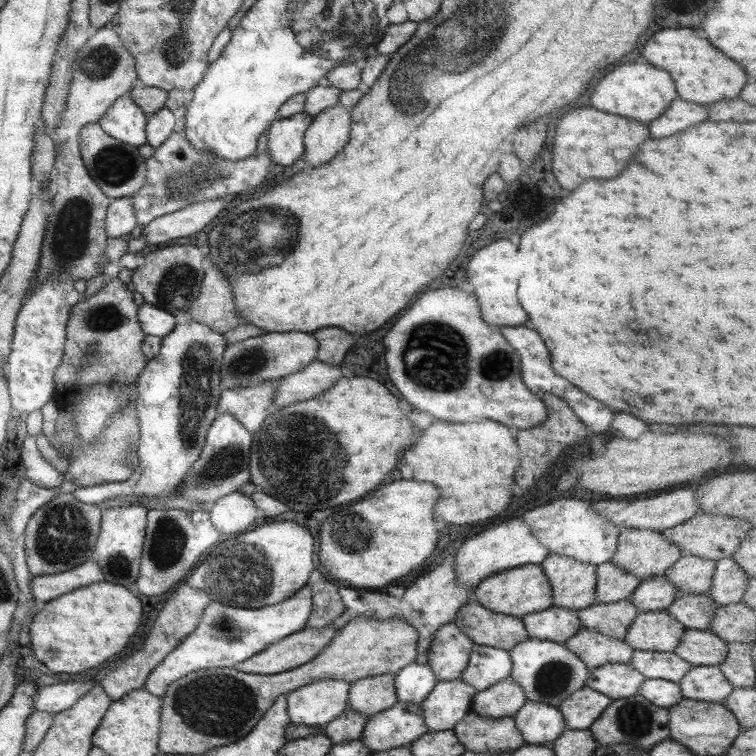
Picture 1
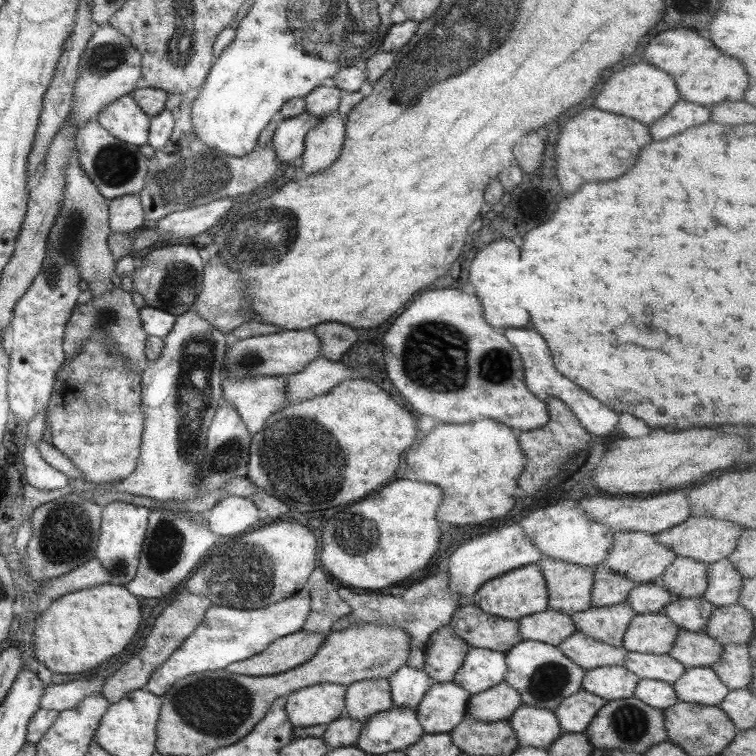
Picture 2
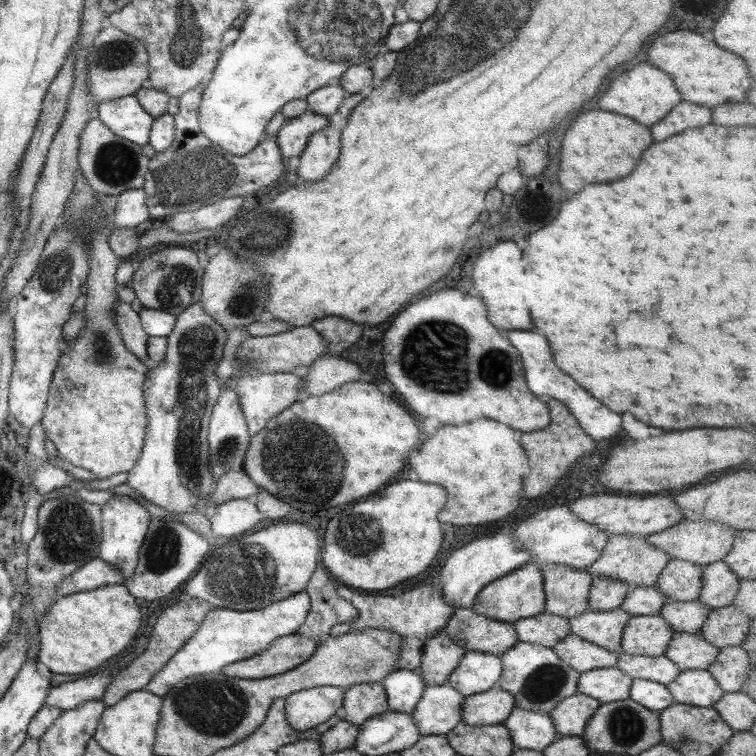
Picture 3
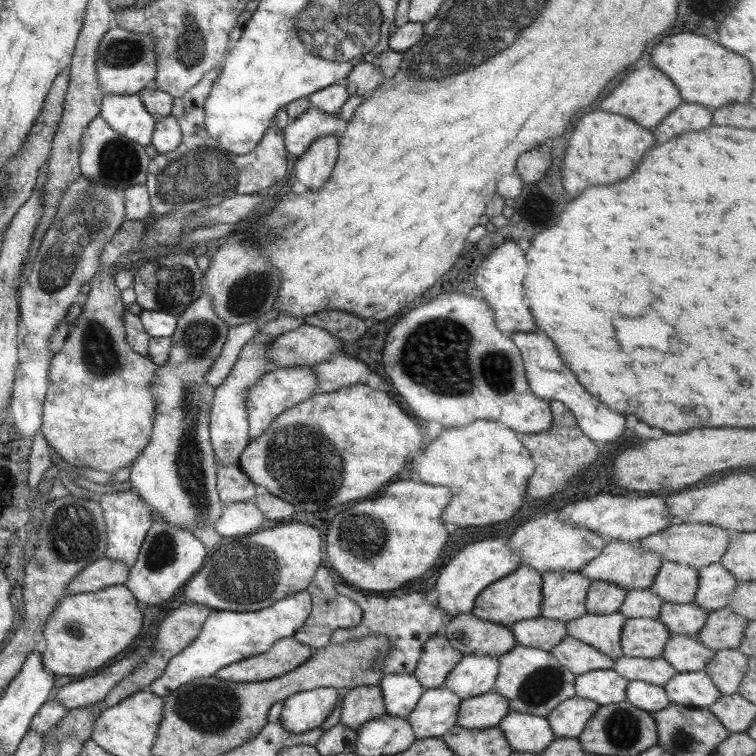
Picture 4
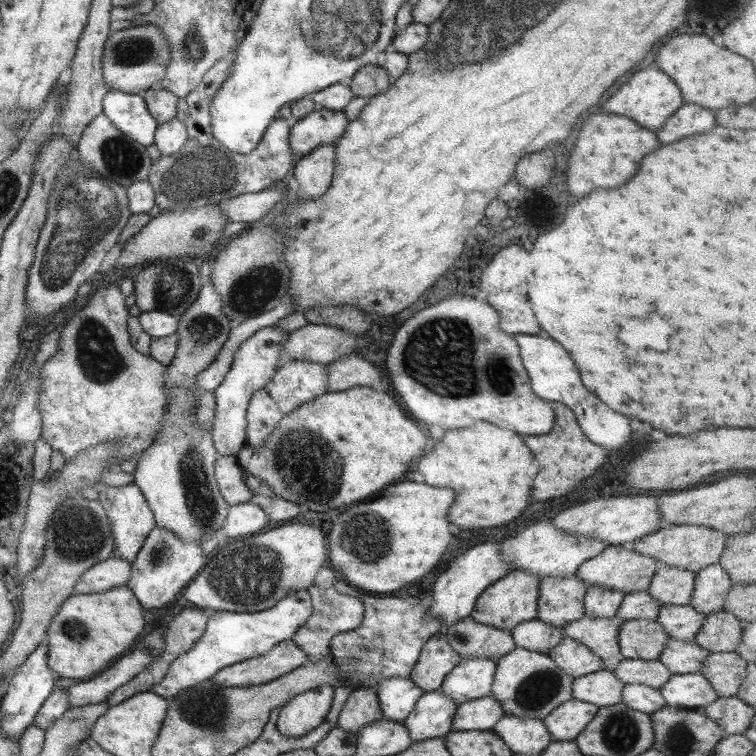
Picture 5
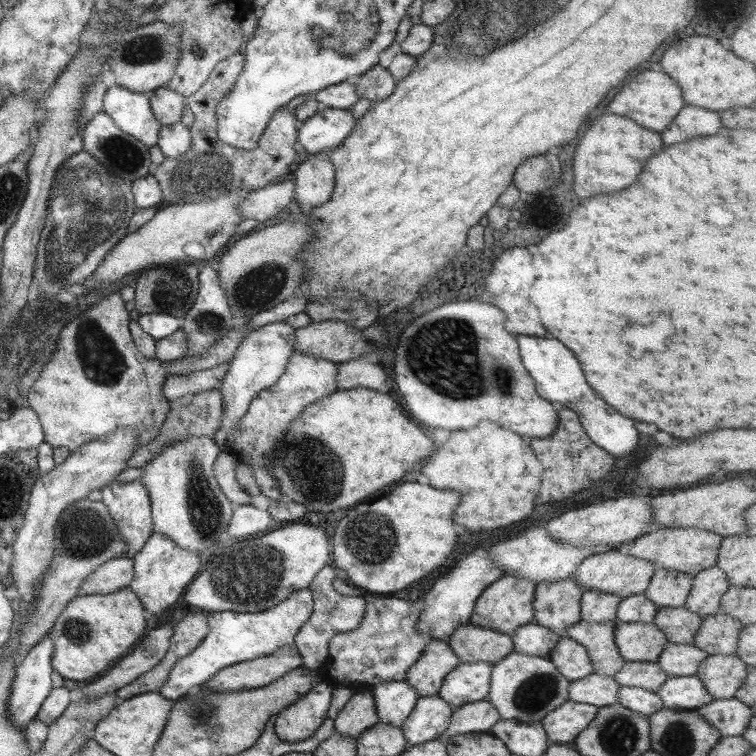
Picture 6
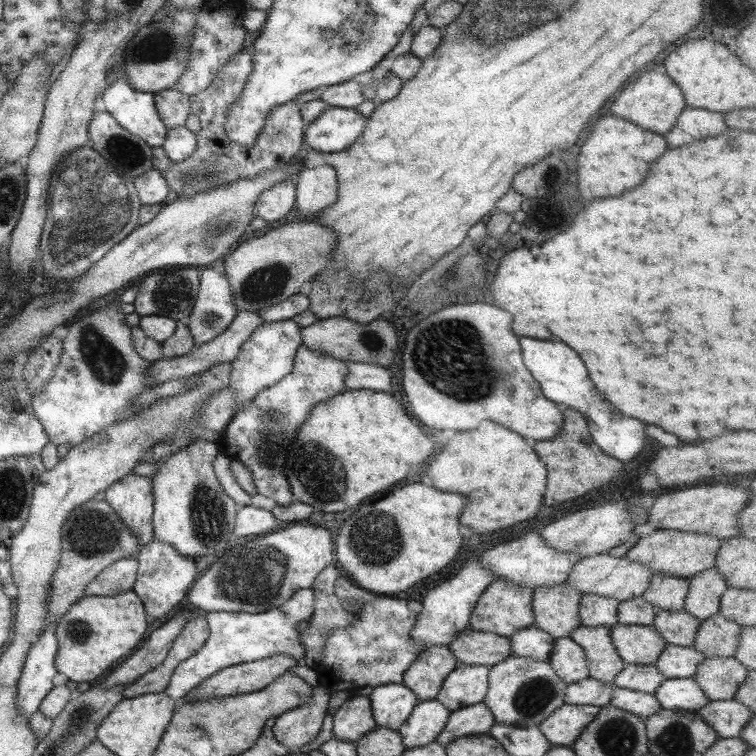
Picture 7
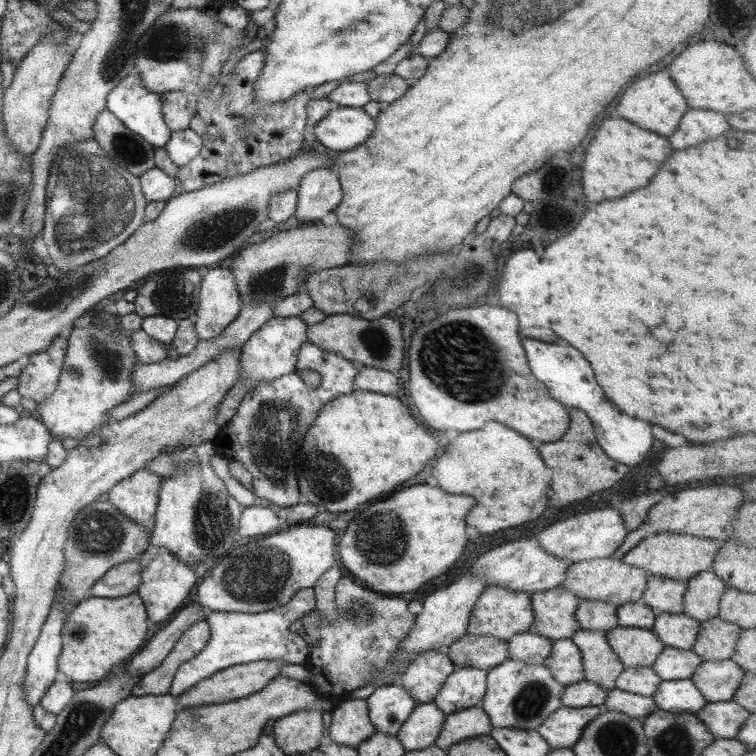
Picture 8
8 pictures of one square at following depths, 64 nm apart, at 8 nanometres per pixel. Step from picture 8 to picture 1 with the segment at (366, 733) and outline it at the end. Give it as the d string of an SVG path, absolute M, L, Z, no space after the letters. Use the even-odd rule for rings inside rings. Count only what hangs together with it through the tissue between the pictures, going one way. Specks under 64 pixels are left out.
M380 674L352 682L348 688L347 707L360 714L366 723L372 714L396 703L393 679L393 674Z

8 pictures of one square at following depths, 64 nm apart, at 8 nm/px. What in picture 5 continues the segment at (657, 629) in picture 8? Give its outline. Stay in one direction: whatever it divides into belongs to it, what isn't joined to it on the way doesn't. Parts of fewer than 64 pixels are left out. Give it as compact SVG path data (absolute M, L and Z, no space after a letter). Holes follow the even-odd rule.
M660 605L656 621L662 626L669 639L692 642L704 621L705 614L695 612L689 605Z

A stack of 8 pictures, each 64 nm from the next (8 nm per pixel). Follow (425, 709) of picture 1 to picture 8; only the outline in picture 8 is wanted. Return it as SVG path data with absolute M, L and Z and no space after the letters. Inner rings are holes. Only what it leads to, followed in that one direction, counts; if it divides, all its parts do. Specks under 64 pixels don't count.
M432 702L417 704L396 732L405 752L423 750L436 741L445 715Z

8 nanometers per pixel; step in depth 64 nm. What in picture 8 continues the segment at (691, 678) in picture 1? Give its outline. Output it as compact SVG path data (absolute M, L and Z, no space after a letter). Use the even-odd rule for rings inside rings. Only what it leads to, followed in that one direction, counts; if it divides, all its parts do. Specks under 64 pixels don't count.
M690 679L661 681L652 694L654 705L665 712L695 714L708 702Z

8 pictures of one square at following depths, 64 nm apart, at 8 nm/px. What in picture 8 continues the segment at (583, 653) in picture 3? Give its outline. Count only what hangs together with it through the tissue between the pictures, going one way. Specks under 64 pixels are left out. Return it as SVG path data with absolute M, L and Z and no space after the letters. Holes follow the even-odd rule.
M569 638L552 641L549 656L542 665L563 687L583 679L581 653Z

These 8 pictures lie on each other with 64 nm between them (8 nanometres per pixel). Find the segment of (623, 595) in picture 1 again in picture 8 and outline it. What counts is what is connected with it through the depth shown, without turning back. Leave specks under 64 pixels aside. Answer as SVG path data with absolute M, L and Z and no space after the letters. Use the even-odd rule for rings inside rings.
M580 599L575 620L578 628L605 633L618 626L616 619L616 605L602 600Z

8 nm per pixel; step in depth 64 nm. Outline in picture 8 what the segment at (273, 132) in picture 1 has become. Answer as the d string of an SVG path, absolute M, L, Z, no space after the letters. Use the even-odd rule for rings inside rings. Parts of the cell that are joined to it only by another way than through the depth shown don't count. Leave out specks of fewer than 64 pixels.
M334 106L316 125L315 138L329 151L341 153L363 144L373 132L374 120L362 108Z

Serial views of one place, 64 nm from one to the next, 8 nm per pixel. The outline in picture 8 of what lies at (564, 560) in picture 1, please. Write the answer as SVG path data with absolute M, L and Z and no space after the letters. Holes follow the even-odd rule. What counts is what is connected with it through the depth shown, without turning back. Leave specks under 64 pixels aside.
M563 587L530 593L533 613L531 629L550 641L571 638L578 628L575 620L580 599Z

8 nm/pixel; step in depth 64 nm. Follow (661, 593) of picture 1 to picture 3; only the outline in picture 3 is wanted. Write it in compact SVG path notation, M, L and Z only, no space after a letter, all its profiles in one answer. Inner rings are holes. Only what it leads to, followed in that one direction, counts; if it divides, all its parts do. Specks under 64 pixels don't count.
M639 585L627 591L619 607L630 617L657 616L665 602L667 599L656 589L655 585L643 587Z

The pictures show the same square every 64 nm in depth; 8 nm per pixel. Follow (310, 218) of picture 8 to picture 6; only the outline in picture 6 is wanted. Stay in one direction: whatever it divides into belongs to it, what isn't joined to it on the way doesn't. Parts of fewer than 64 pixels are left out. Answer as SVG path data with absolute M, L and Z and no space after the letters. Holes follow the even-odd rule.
M325 152L320 159L306 159L296 166L291 175L294 183L294 198L302 212L309 213L315 206L329 202L334 189L334 169Z

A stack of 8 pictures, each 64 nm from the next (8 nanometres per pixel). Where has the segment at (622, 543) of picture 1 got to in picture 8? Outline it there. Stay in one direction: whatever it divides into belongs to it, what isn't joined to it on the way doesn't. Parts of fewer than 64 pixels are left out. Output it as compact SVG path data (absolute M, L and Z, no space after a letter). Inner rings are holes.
M614 557L595 558L571 563L565 570L565 576L560 586L579 599L602 600L618 607L642 598L647 576L649 575L644 570L636 566L627 566L620 559Z

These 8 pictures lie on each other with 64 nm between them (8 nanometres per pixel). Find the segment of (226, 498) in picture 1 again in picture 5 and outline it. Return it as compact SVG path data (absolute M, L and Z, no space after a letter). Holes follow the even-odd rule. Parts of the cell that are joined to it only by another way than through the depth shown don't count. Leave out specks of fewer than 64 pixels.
M248 502L231 505L218 535L221 536L221 532L225 532L223 538L227 536L235 538L243 534L257 534L259 528L263 530L267 522L269 522L268 516L255 504Z

